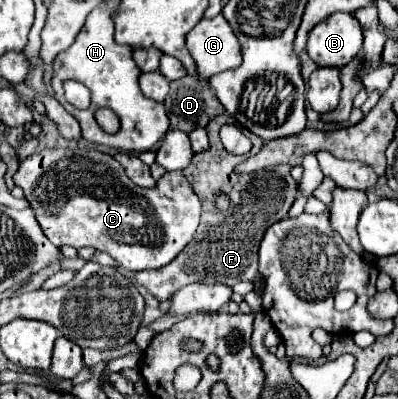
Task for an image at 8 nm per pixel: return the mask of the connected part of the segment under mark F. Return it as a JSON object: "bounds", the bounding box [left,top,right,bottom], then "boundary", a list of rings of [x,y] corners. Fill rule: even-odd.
{"bounds":[137,114,299,300],"boundary":[[[221,114],[219,118],[213,118],[209,122],[207,132],[209,140],[213,146],[205,154],[195,154],[193,162],[185,168],[185,176],[189,176],[189,182],[193,190],[197,190],[197,196],[203,202],[203,216],[201,224],[193,236],[193,240],[181,250],[181,254],[169,262],[163,268],[157,270],[143,270],[137,272],[137,284],[145,286],[157,300],[169,300],[177,290],[191,282],[207,282],[207,284],[225,284],[225,286],[235,286],[237,282],[249,280],[253,282],[259,268],[257,268],[257,252],[259,252],[259,242],[265,234],[265,230],[283,220],[293,204],[293,200],[299,194],[297,182],[291,178],[291,168],[289,166],[277,166],[269,172],[257,172],[257,174],[233,174],[233,168],[247,160],[251,154],[257,154],[263,146],[263,140],[251,132],[247,136],[251,138],[253,148],[245,156],[233,156],[229,154],[221,140],[219,140],[219,128],[223,124],[235,122],[229,114]],[[219,194],[229,196],[231,208],[227,212],[219,212],[215,206],[215,198]]]}

